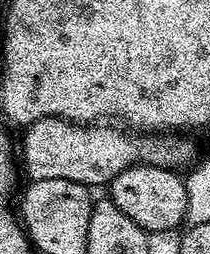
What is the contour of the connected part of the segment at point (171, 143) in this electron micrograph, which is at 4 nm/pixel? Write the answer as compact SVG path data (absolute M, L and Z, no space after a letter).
M47 118L28 124L24 131L21 143L19 139L19 167L32 181L75 181L96 189L138 163L182 169L194 162L192 138L181 133L130 133L113 125L82 125Z

